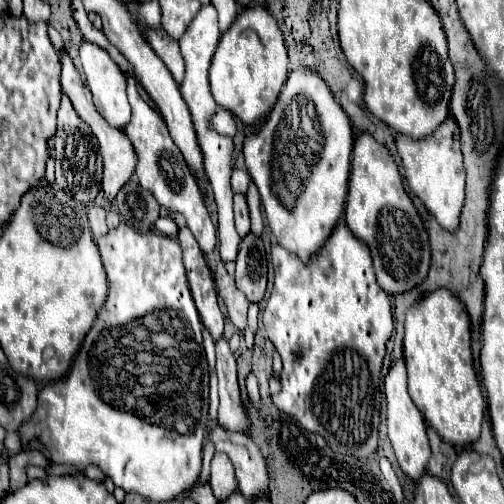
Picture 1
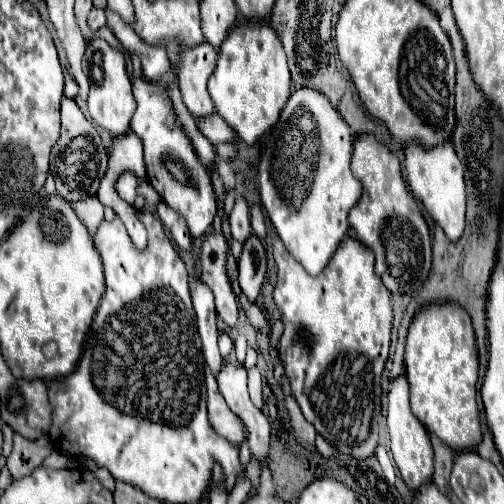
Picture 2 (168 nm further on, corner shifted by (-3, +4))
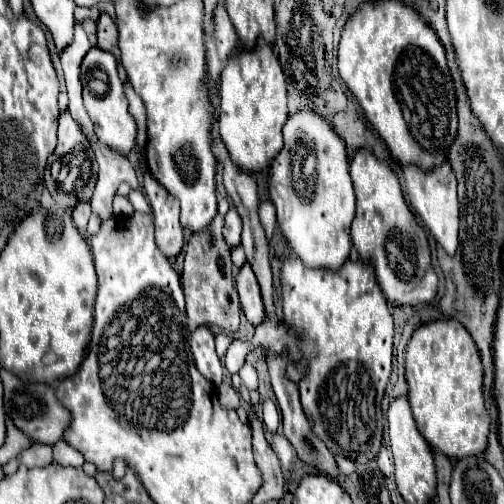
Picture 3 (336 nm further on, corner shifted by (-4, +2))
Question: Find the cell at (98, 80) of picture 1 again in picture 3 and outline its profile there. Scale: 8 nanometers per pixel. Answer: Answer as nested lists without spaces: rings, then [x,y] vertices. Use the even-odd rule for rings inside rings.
[[[92,48],[82,60],[82,98],[84,108],[94,122],[96,136],[102,144],[112,148],[114,152],[128,156],[136,146],[136,120],[128,112],[128,98],[124,94],[124,84],[116,72],[116,60],[110,52],[100,48]]]

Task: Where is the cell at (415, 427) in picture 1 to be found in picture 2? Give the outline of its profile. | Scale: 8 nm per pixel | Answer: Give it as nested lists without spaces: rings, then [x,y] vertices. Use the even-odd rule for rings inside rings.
[[[401,374],[391,380],[389,386],[389,412],[387,412],[387,428],[391,436],[391,452],[393,460],[405,480],[405,484],[411,490],[417,490],[421,484],[429,482],[431,472],[433,472],[433,448],[429,442],[429,432],[425,426],[415,418],[415,414],[409,408],[409,382]]]

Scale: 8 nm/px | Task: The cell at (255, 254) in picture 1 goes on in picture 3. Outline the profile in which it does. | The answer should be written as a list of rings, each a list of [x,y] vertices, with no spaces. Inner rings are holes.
[[[244,264],[236,276],[236,288],[242,304],[242,312],[252,326],[258,326],[266,320],[266,310],[260,294],[260,284],[248,264]]]

